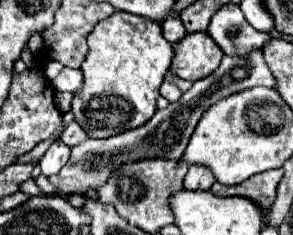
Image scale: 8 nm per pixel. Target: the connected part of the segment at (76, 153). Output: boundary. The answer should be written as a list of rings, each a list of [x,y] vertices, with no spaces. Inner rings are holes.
[[[249,53],[247,57],[223,57],[221,65],[209,75],[193,83],[193,87],[183,93],[183,97],[177,103],[171,103],[167,109],[157,111],[145,125],[131,129],[127,133],[107,137],[107,139],[85,139],[83,143],[75,145],[71,149],[71,159],[61,169],[59,175],[51,177],[49,181],[63,193],[85,193],[89,187],[101,187],[109,175],[119,169],[129,159],[143,159],[143,157],[167,157],[167,159],[179,159],[183,155],[183,149],[187,147],[187,141],[191,139],[191,133],[201,119],[201,115],[219,99],[255,87],[275,87],[275,79],[263,59],[263,53]],[[239,69],[247,69],[247,75],[239,75]]]

